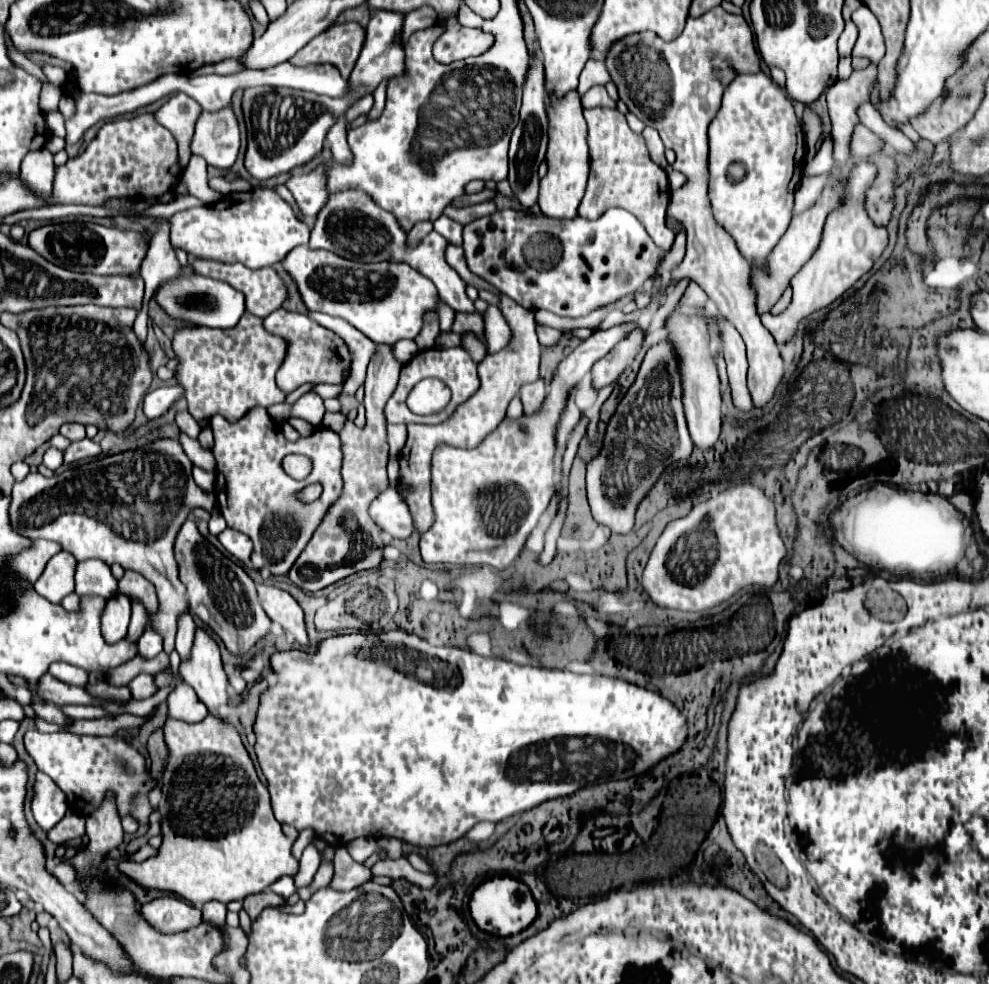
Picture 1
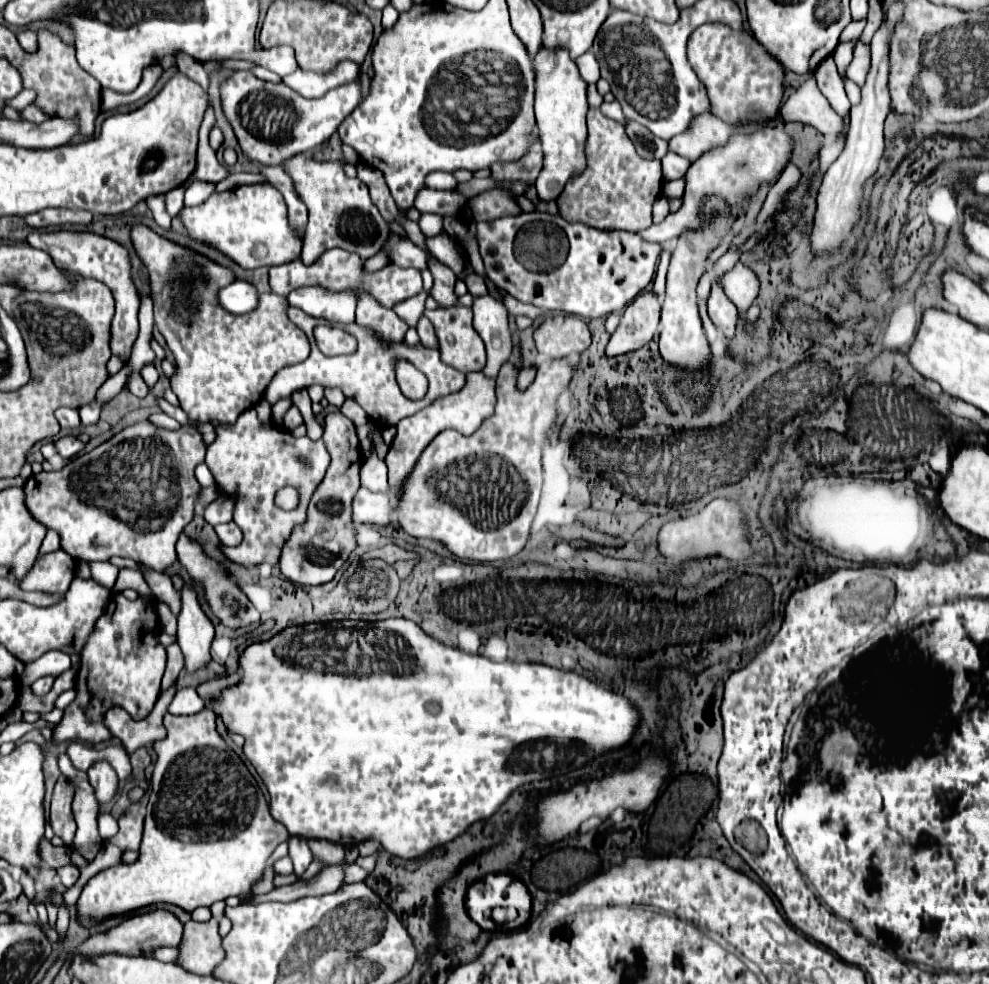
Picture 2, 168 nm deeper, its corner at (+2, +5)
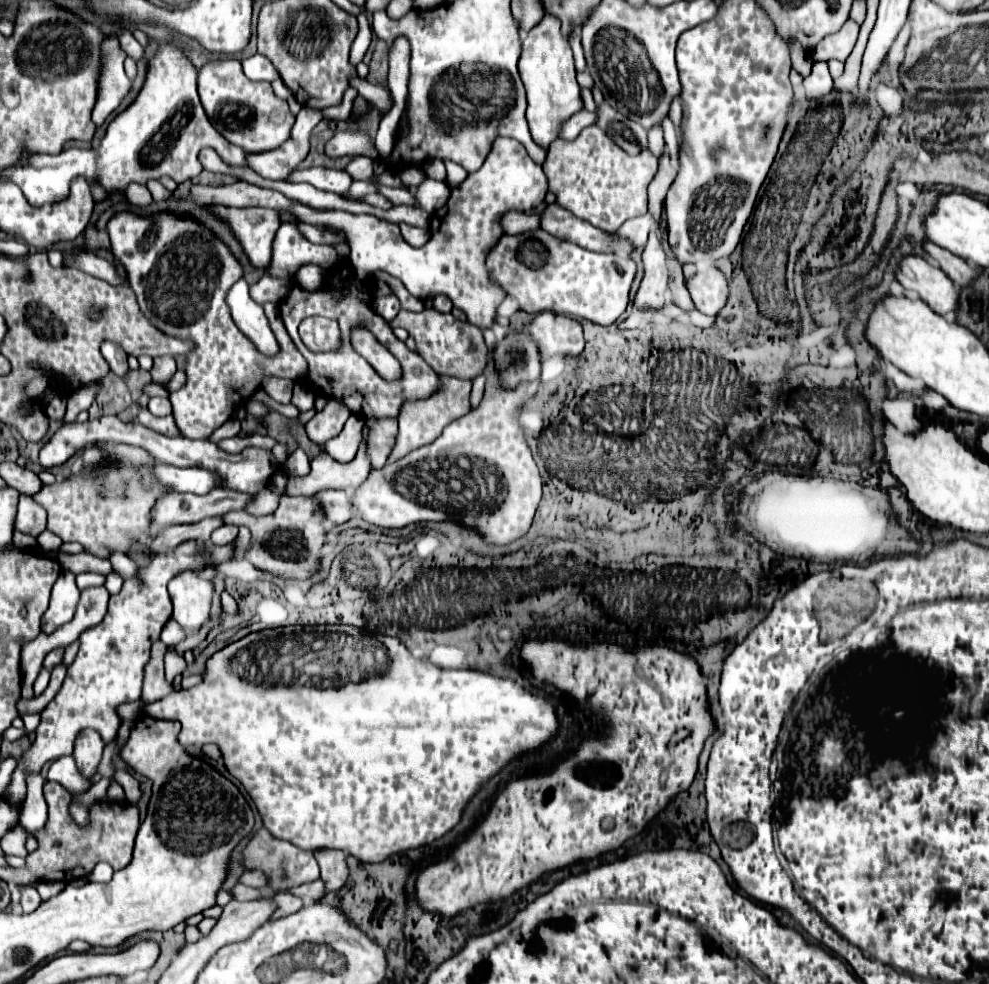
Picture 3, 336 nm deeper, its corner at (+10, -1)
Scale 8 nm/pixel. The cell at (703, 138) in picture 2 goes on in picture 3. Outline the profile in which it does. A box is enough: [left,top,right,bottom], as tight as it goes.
[670,100,682,136]

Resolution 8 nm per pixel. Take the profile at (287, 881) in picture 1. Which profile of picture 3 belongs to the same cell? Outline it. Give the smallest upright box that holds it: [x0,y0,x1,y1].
[240,872,268,888]

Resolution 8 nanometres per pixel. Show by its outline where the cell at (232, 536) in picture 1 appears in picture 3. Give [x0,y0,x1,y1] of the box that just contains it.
[212,526,238,546]

